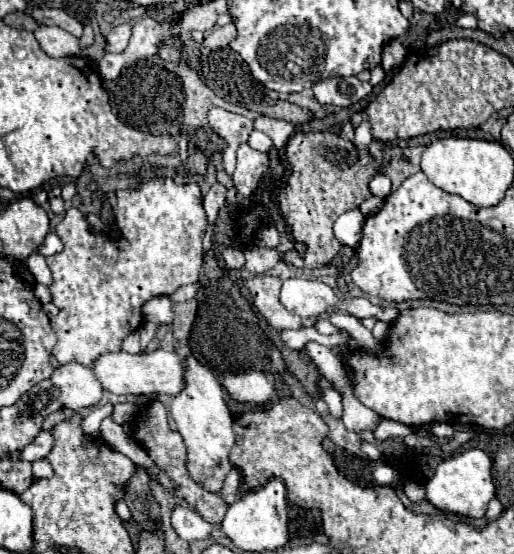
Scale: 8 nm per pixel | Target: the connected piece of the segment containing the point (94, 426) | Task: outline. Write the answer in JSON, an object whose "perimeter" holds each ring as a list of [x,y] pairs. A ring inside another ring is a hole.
{"perimeter":[[[104,404],[104,406],[94,408],[94,410],[84,418],[84,432],[86,432],[88,436],[94,436],[96,430],[100,428],[100,422],[102,422],[106,416],[110,416],[112,410],[114,410],[112,404]]]}

